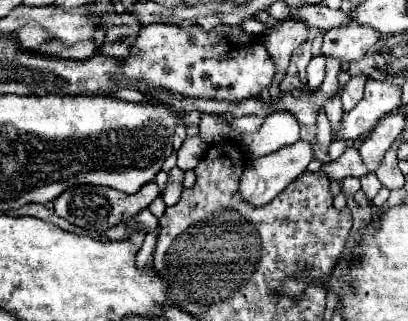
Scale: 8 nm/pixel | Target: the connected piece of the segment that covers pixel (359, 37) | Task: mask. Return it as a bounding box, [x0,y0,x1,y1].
[322,21,380,63]

